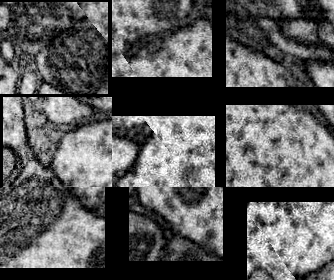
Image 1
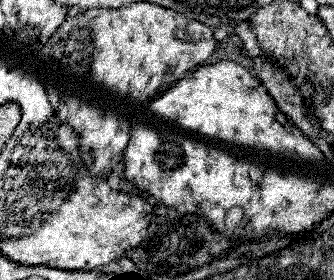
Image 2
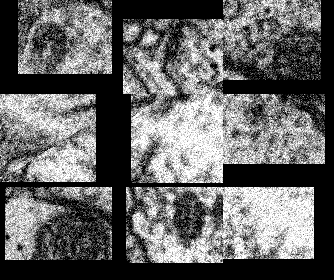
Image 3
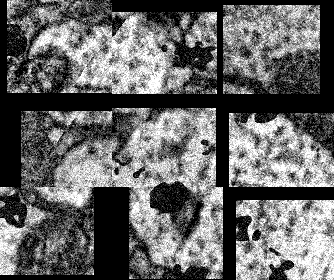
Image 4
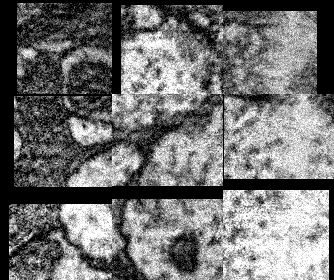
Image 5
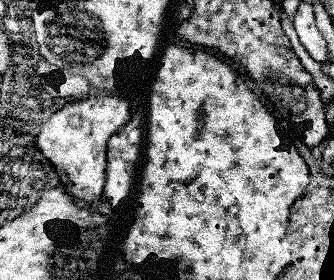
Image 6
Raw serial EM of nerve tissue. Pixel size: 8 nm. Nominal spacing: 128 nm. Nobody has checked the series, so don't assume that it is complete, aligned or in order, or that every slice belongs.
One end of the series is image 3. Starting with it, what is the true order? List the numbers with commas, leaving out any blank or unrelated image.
3, 4, 5, 6, 1, 2

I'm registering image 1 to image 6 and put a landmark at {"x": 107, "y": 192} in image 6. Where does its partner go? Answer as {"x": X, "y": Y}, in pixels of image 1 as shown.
{"x": 134, "y": 197}

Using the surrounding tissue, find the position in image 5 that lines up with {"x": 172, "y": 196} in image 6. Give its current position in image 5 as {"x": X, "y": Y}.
{"x": 235, "y": 229}

